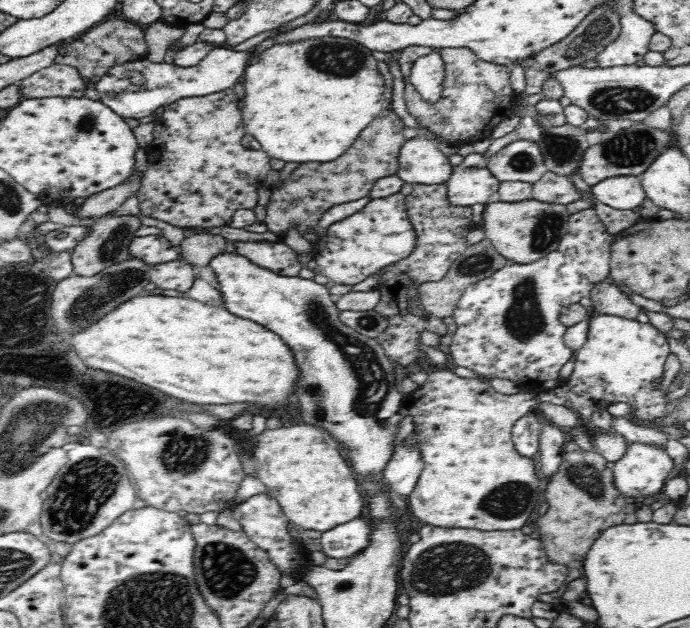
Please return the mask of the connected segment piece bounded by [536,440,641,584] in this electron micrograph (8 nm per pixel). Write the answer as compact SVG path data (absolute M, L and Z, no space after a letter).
M570 440L563 444L561 463L558 468L549 476L548 488L546 488L546 502L548 512L538 518L536 526L540 532L541 540L546 556L552 563L568 565L568 576L566 584L584 578L584 560L594 544L594 540L611 526L619 524L636 524L638 518L636 511L641 505L640 498L624 495L616 483L614 483L614 471L607 465L607 460L596 450L584 451L575 441Z

